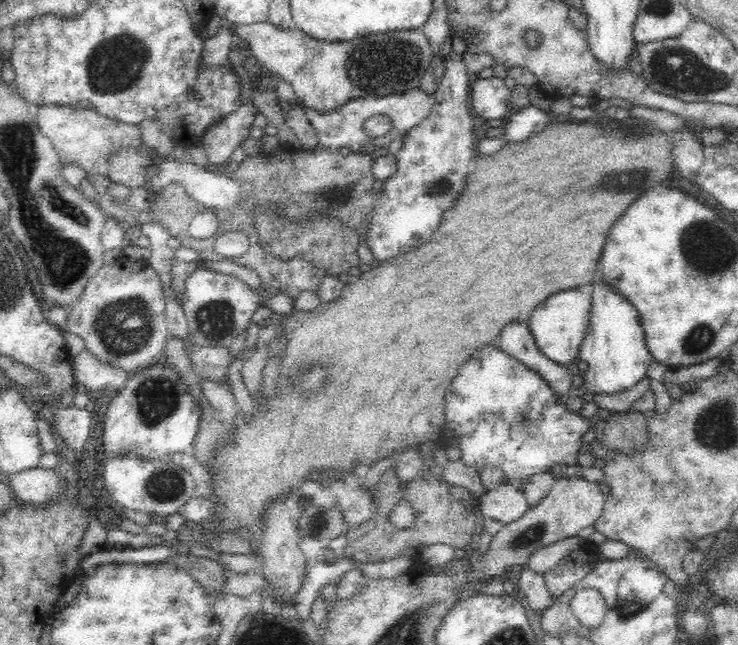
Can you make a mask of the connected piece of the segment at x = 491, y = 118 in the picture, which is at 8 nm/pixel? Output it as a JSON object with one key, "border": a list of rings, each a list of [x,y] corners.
{"border":[[[474,77],[469,86],[472,110],[492,124],[505,121],[509,98],[510,89],[502,78]]]}

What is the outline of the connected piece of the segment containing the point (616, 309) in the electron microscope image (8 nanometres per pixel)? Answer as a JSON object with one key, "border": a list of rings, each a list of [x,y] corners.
{"border":[[[604,278],[596,284],[592,282],[592,285],[589,326],[578,356],[578,360],[584,360],[589,365],[583,375],[582,386],[595,394],[611,395],[638,384],[647,376],[653,358],[636,306],[622,296],[616,286],[604,281]]]}

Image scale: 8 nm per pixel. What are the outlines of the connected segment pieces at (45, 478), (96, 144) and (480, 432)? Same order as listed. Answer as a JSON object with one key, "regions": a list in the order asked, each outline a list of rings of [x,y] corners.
{"regions":[[[[32,467],[12,472],[8,476],[9,487],[14,492],[14,497],[19,500],[40,501],[47,504],[50,498],[60,496],[60,479],[54,474],[54,469],[45,467]]],[[[44,104],[38,106],[37,125],[54,145],[63,164],[77,164],[86,170],[88,175],[100,174],[108,176],[108,165],[104,162],[104,154],[112,152],[112,146],[137,144],[142,140],[139,125],[102,116],[92,109],[81,109],[73,106],[56,106]]],[[[495,342],[478,349],[468,360],[464,360],[464,362],[460,364],[460,368],[446,389],[444,397],[445,427],[446,430],[448,430],[448,434],[450,434],[450,438],[454,438],[456,446],[461,450],[461,459],[466,464],[477,466],[478,471],[484,470],[484,468],[490,466],[490,464],[501,466],[505,474],[503,482],[506,484],[514,484],[516,488],[521,489],[522,486],[524,486],[524,482],[528,482],[528,478],[530,478],[532,474],[548,472],[554,464],[560,464],[560,462],[564,464],[575,464],[579,453],[586,448],[582,442],[582,434],[592,425],[591,419],[584,418],[579,411],[574,412],[574,410],[568,410],[568,408],[566,408],[566,402],[564,402],[565,397],[556,395],[551,389],[551,385],[543,379],[543,376],[539,372],[536,372],[535,369],[528,368],[526,364],[522,364],[519,360],[516,360],[516,357],[510,356],[506,351],[500,349],[500,346]]]]}

